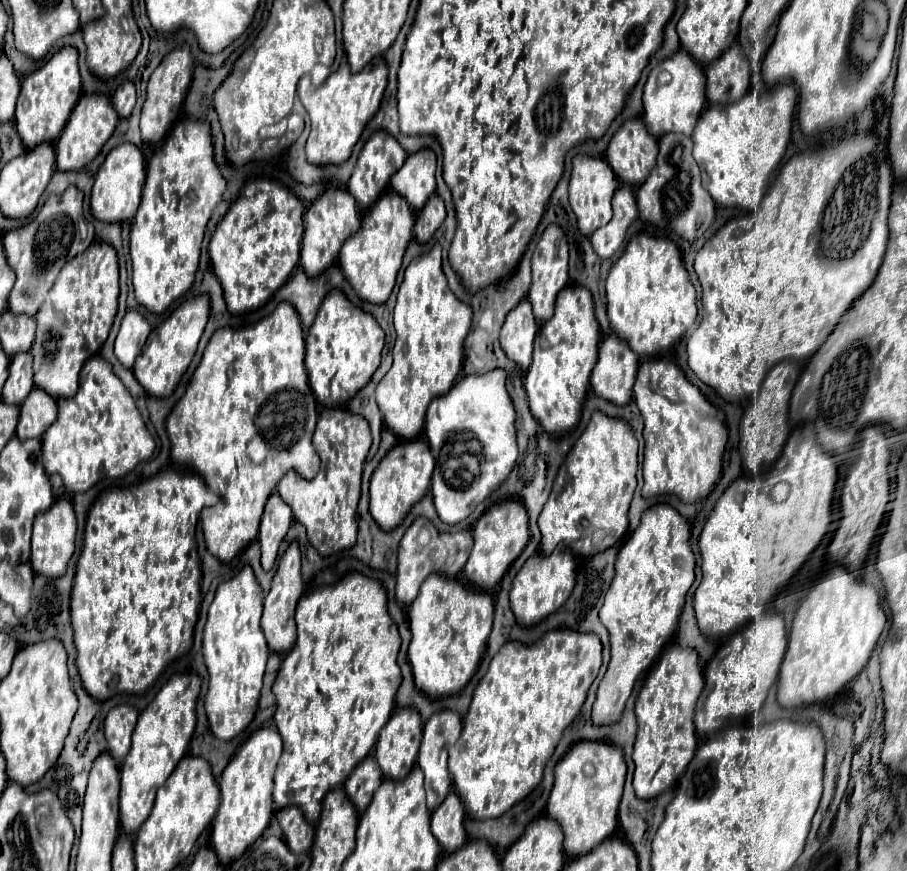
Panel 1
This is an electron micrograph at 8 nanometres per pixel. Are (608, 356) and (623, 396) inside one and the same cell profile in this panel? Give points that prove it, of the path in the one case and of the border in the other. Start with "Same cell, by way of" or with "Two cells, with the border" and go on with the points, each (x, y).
Same cell, by way of (618, 393)

